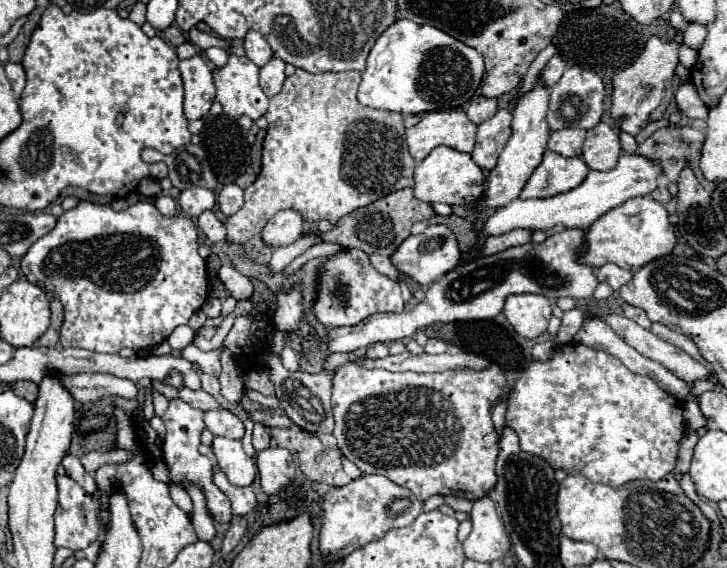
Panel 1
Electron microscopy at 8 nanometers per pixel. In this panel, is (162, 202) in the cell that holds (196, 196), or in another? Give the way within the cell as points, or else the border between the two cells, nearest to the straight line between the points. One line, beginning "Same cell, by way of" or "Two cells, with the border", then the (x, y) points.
Two cells, with the border (176, 197), (176, 202), (178, 202), (178, 206), (180, 207), (181, 213)

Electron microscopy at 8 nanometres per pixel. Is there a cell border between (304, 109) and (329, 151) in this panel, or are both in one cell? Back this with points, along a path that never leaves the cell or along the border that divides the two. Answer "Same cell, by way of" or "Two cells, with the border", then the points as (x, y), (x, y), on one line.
Same cell, by way of (311, 129)

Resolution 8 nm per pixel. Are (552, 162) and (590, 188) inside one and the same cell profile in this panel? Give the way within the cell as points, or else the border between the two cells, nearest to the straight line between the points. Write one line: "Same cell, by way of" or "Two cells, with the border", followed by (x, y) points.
Two cells, with the border (534, 198), (553, 197), (553, 195), (559, 195), (559, 193), (571, 191), (571, 189), (575, 189), (577, 185), (583, 183), (590, 170)

